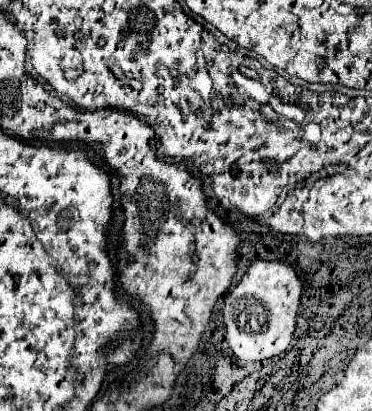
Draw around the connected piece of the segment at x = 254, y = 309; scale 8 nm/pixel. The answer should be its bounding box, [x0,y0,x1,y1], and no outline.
[223,259,303,361]

